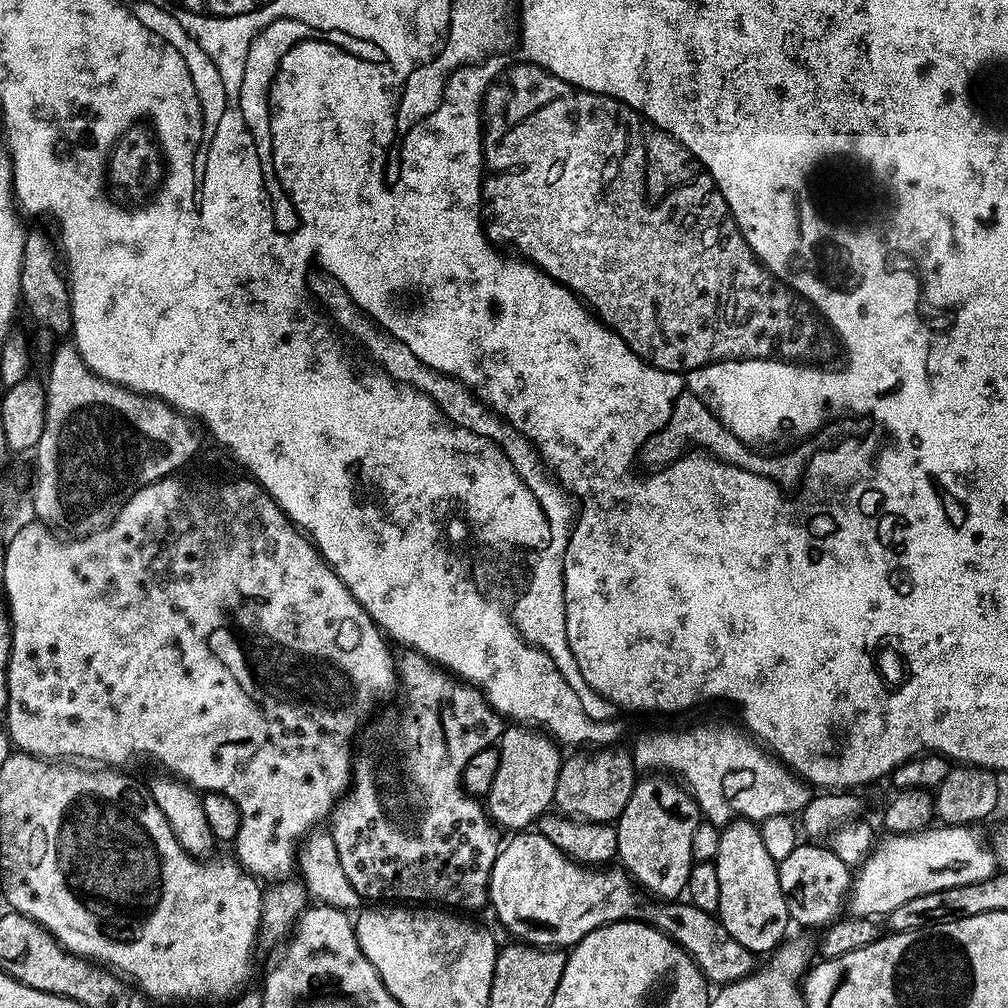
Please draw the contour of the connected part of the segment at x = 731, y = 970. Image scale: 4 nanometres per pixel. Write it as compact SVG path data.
M520 830L503 841L488 882L488 904L496 920L517 941L534 944L538 948L571 949L572 945L586 938L594 930L619 920L643 920L653 928L659 928L678 946L690 954L692 961L700 967L704 979L712 986L733 984L755 972L758 967L757 953L746 950L730 930L713 913L698 910L698 906L687 902L669 902L649 898L634 883L631 876L620 866L585 866L577 864L550 838L535 830Z

